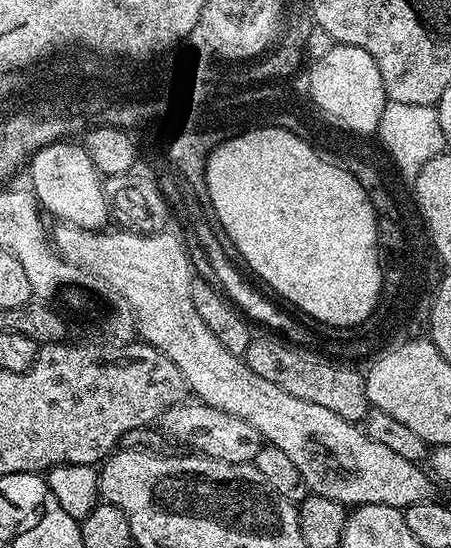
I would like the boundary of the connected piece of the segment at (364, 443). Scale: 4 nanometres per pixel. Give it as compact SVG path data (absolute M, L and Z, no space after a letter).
M63 222L55 226L57 228L53 232L51 229L50 239L60 257L76 265L77 269L84 271L85 268L88 274L114 290L116 296L121 296L119 299L132 308L139 339L152 348L157 348L178 366L191 395L193 392L196 395L193 397L199 403L214 406L214 410L226 410L226 414L234 414L234 418L250 422L250 426L258 430L261 441L278 446L278 450L284 451L294 461L302 478L306 478L306 486L311 495L330 498L345 506L385 504L401 510L414 502L433 499L433 477L419 463L392 453L386 446L378 446L378 442L364 433L363 427L346 418L338 418L334 410L326 410L326 406L317 406L314 402L302 402L302 398L286 394L286 390L274 382L266 382L266 378L254 374L254 370L250 370L250 366L241 357L230 354L230 350L226 350L226 346L222 346L218 338L214 338L210 326L206 326L198 310L194 310L192 268L188 265L188 256L184 253L179 238L171 236L171 231L147 234L127 230L108 232L109 230L79 228Z

